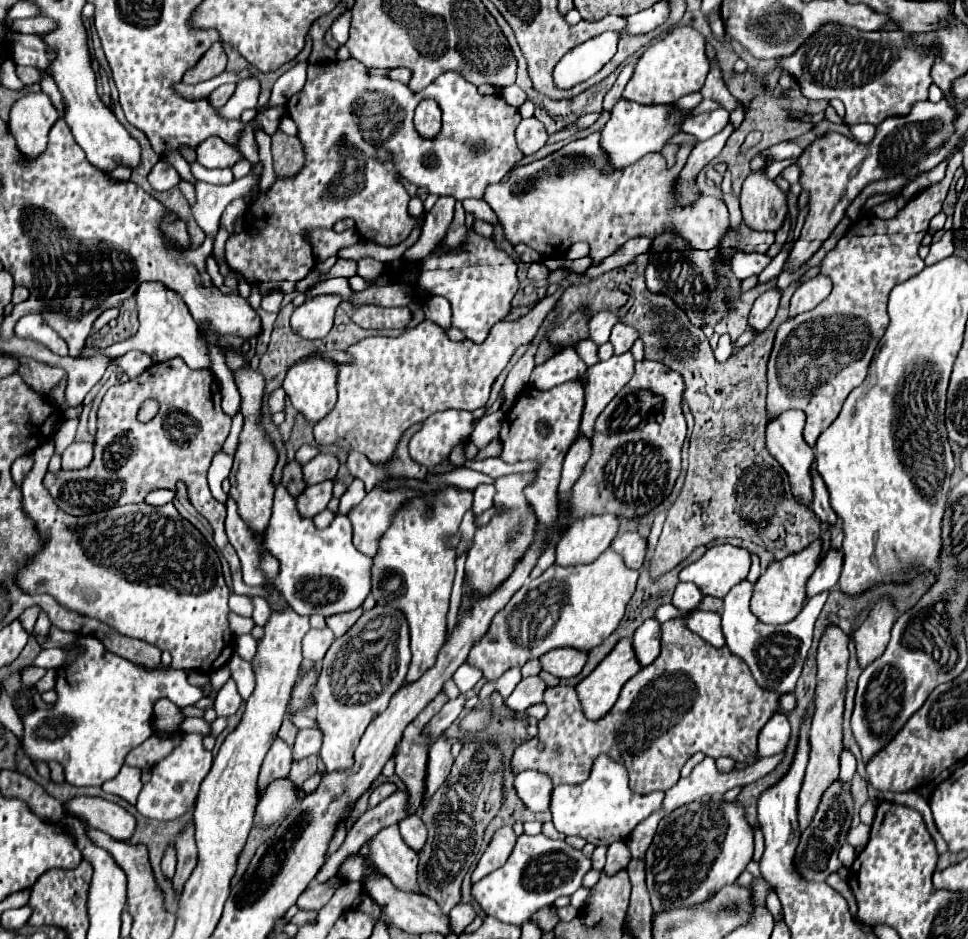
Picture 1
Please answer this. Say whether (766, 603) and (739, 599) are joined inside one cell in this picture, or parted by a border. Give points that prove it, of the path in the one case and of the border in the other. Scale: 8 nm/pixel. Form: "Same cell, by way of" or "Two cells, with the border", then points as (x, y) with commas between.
Two cells, with the border (754, 585), (750, 609), (765, 624), (788, 624), (799, 615), (808, 599)

